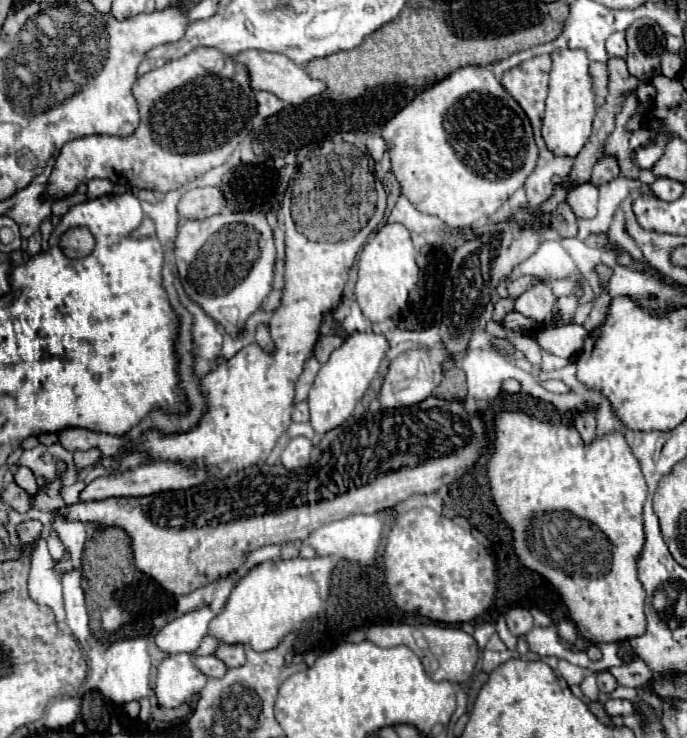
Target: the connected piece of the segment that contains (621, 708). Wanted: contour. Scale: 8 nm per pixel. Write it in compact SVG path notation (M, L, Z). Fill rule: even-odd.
M607 700L605 702L605 710L609 716L629 716L629 714L635 714L633 710L633 704L629 700Z

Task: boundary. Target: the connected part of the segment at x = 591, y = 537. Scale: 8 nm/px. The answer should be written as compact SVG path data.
M501 412L495 418L495 430L497 430L497 438L495 438L495 446L493 446L493 454L487 466L487 476L489 476L489 484L491 484L491 494L493 500L501 512L501 516L505 518L505 522L511 526L513 530L513 538L515 538L515 552L521 558L521 562L539 572L541 576L545 576L561 594L565 606L569 608L569 614L577 626L577 630L583 634L583 638L591 640L593 644L607 644L607 642L621 642L633 636L641 636L645 634L645 590L641 586L641 582L637 580L637 556L643 548L645 536L643 536L643 502L647 496L647 486L643 480L643 474L639 470L639 462L637 458L633 458L631 448L627 446L623 434L609 434L605 438L595 438L591 446L583 446L583 440L579 436L579 432L575 428L569 428L565 424L561 426L553 426L547 422L539 422L527 414L519 414L519 412Z

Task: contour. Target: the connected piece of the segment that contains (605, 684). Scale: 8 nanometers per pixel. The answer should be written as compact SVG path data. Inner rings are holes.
M599 672L597 674L597 686L599 686L599 692L611 694L617 688L617 680L609 672Z

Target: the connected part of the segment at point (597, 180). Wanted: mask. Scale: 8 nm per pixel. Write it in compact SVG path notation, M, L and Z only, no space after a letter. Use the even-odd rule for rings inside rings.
M605 154L597 166L593 168L593 176L591 176L591 184L599 186L599 184L605 184L605 182L611 182L613 178L619 176L619 162L615 156L611 154Z

